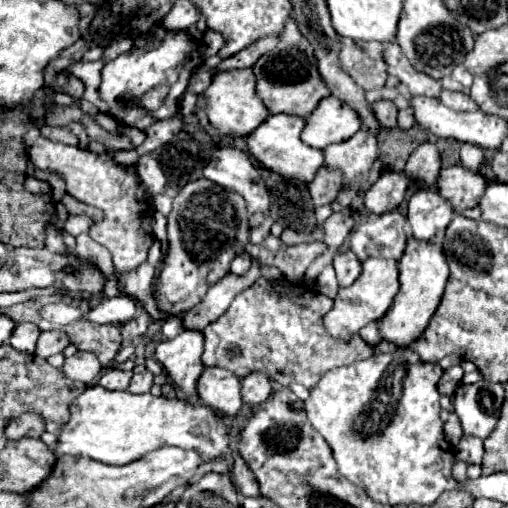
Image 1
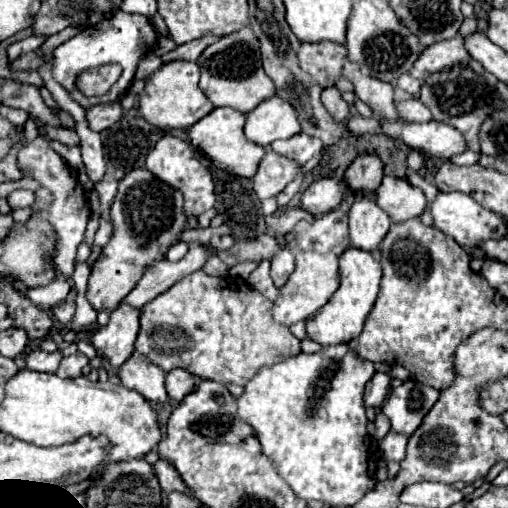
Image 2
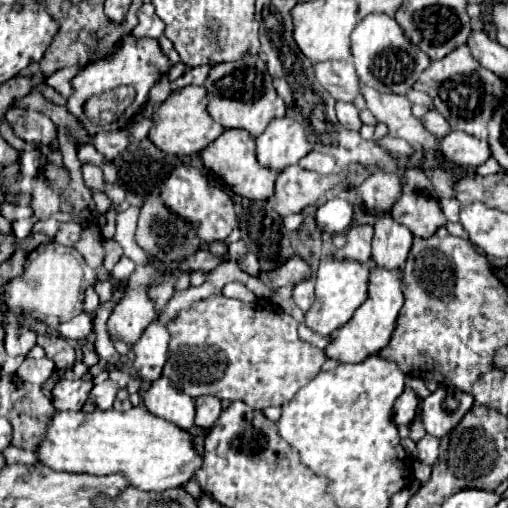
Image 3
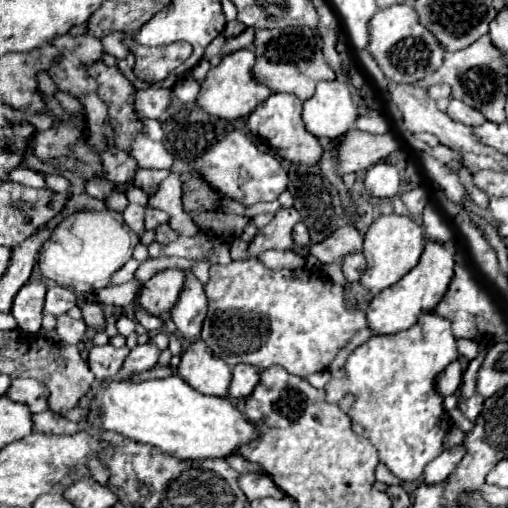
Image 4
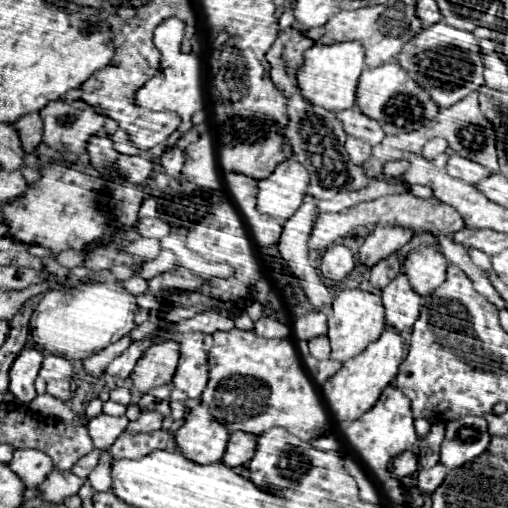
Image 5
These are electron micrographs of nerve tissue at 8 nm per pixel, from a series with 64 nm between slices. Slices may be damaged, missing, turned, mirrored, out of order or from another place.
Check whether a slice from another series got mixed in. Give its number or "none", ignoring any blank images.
none

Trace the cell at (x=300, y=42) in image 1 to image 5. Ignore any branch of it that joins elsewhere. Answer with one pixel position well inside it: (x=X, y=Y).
(x=247, y=143)

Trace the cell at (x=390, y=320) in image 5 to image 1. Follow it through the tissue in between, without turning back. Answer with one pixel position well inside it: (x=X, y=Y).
(x=428, y=213)

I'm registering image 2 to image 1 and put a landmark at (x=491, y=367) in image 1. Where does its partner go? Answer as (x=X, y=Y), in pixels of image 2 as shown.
(x=421, y=373)

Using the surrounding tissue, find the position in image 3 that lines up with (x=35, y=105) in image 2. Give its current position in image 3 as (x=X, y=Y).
(x=50, y=137)

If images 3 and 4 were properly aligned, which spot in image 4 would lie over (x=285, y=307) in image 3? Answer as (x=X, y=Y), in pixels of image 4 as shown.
(x=331, y=272)

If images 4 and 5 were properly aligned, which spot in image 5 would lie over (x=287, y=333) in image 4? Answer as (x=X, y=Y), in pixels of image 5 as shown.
(x=288, y=398)

